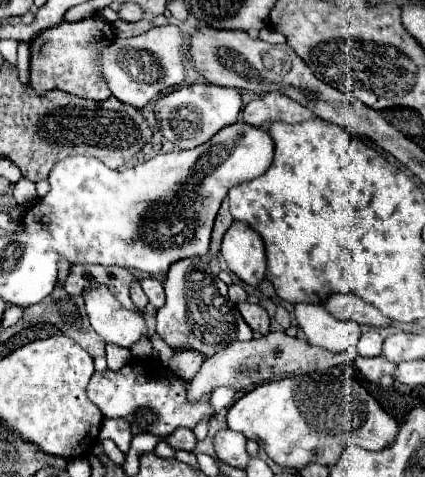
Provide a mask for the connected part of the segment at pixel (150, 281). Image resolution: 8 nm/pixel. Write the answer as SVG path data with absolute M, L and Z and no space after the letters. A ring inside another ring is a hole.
M145 278L145 280L141 280L141 286L143 286L149 302L155 308L161 308L165 304L165 292L163 292L163 282L161 280L157 280L157 278Z

